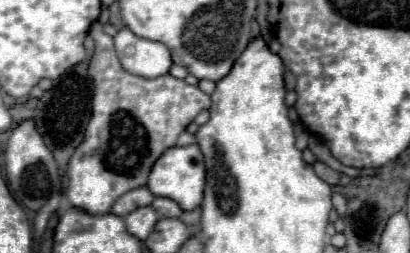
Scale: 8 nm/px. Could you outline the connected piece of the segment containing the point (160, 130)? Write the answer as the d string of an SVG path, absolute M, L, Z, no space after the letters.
M96 21L90 27L90 37L96 43L94 55L90 57L90 65L88 65L88 73L94 81L94 99L92 99L92 117L90 123L86 125L86 135L82 139L82 143L78 145L78 151L74 151L74 155L70 157L68 163L68 201L74 207L80 207L92 215L102 215L108 213L112 203L124 195L126 191L134 189L134 187L142 187L146 185L150 167L154 165L154 161L172 145L176 145L178 135L186 129L186 125L190 121L194 121L194 117L202 111L210 107L210 95L202 93L198 87L188 85L182 79L170 77L170 75L162 75L158 79L142 79L138 75L128 73L120 61L116 59L114 53L114 41L110 35L104 33L102 25Z

